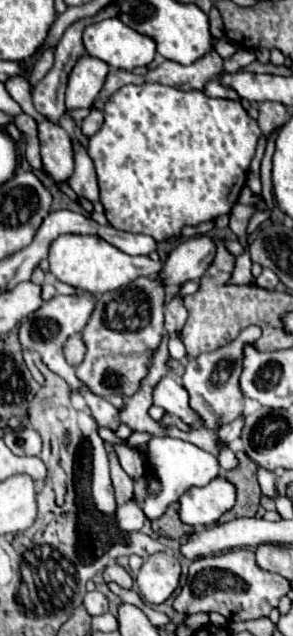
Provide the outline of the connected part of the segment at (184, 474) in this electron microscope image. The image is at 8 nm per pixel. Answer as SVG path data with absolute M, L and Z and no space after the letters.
M134 432L128 438L128 442L148 448L146 460L154 466L154 470L160 476L160 482L162 482L160 494L150 496L142 504L142 510L144 510L146 518L150 518L150 520L160 518L164 514L166 506L176 502L188 488L206 486L212 478L216 478L220 474L220 464L216 460L216 456L198 448L198 446L194 446L194 444L190 444L190 442L182 442L182 440L174 440L174 438L156 438L156 436L150 436L150 434L144 434L144 432Z

